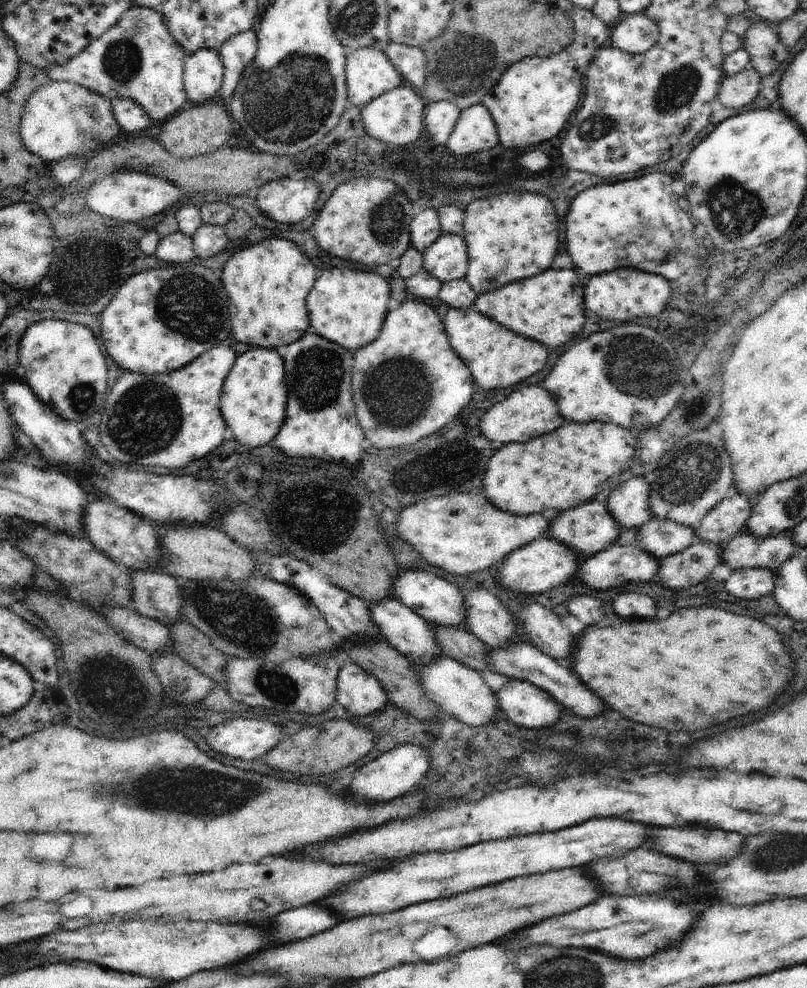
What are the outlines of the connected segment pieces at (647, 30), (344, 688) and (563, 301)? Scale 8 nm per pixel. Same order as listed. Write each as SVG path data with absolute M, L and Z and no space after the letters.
M644 13L623 16L612 29L608 45L633 55L644 54L658 42L658 25Z
M356 663L339 670L337 700L354 716L377 715L390 702L381 682Z
M550 267L546 272L535 277L516 281L503 286L500 290L480 295L474 301L472 309L494 319L494 322L511 330L514 334L535 340L538 344L545 346L550 352L558 350L566 342L573 342L574 338L578 337L582 328L584 328L588 312L585 308L583 297L584 286L578 283L579 277L575 269L553 269Z

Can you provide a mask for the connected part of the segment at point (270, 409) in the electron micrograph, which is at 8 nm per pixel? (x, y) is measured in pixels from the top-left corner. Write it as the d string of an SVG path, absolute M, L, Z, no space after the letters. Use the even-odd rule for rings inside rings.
M252 347L245 353L236 357L224 384L222 385L222 394L220 410L228 428L234 432L234 440L242 446L256 448L270 443L278 434L284 418L286 418L288 389L285 379L285 362L278 355L276 349L265 349L262 347Z

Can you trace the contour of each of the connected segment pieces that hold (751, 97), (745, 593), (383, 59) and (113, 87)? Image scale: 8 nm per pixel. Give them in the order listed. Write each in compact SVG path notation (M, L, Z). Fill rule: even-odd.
M746 68L733 77L724 77L716 105L726 108L740 108L756 100L760 94L762 77L757 70Z
M762 567L738 569L723 584L728 594L738 596L740 600L754 600L762 598L764 594L771 594L775 573Z
M358 47L346 55L347 99L354 106L363 108L381 94L406 84L384 51Z
M130 6L98 40L62 65L46 74L51 81L72 81L106 98L133 100L160 125L186 108L187 92L183 83L183 64L187 54L174 40L156 8Z

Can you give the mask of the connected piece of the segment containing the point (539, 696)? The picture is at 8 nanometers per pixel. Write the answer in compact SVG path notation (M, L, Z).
M510 679L496 693L496 696L501 708L501 716L506 716L514 724L530 728L530 730L532 728L536 728L536 730L540 730L540 728L552 728L560 720L560 716L562 716L562 711L564 710L564 706L558 704L550 693L528 681Z

